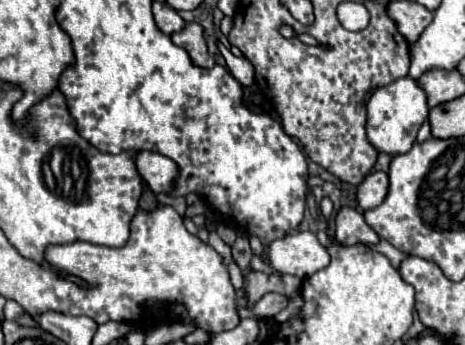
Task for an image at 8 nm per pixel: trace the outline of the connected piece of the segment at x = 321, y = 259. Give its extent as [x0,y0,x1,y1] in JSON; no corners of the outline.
[268,230,330,278]

